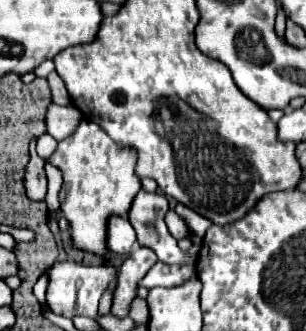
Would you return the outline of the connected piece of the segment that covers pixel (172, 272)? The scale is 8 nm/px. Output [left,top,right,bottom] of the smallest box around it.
[139,262,195,288]

